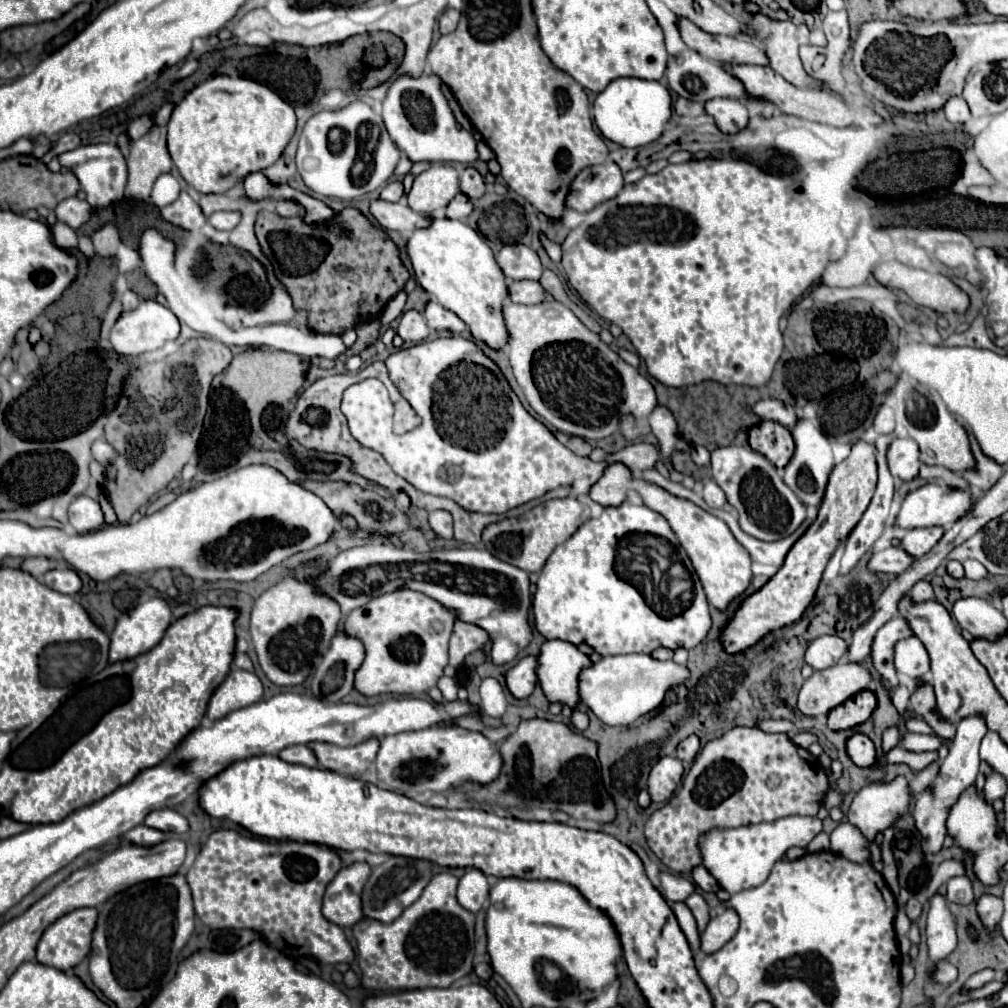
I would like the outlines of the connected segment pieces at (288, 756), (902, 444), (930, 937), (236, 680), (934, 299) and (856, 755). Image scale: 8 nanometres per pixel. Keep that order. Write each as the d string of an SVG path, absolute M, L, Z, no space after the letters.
M288 746L288 750L282 750L278 754L278 758L284 758L284 762L292 762L292 764L308 766L308 768L314 768L318 762L314 752L308 746Z
M896 438L888 446L888 470L892 476L900 480L912 480L918 476L920 460L918 460L918 444L914 440Z
M934 894L926 918L926 940L930 950L930 962L944 960L956 948L956 928L946 900L942 894Z
M232 668L226 680L214 690L206 716L214 722L224 718L228 712L250 706L262 698L262 682L254 672Z
M882 262L882 264L876 266L874 276L876 276L876 280L882 286L902 290L902 292L908 294L908 298L914 304L926 306L926 308L930 308L934 312L940 312L940 314L946 314L946 312L964 314L968 310L968 306L970 306L970 296L964 290L960 290L950 278L946 278L942 274L934 274L934 272L926 272L926 270L916 270L916 268L900 264L900 262Z
M856 732L846 740L846 752L856 766L872 766L876 762L874 744L862 732Z

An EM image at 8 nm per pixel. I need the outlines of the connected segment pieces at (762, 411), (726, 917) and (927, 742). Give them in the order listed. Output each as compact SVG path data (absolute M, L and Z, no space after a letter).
M770 398L768 400L760 400L760 402L756 402L752 406L752 412L758 414L760 418L764 418L764 420L780 422L786 428L792 428L798 422L794 406L790 406L790 404L782 402L782 400L770 400Z
M726 908L718 916L714 916L708 922L706 930L700 934L702 952L710 954L710 952L720 950L736 934L738 926L740 926L740 918L738 918L736 910L732 910L732 908Z
M904 732L900 734L898 746L908 750L908 752L928 752L928 750L938 750L942 744L950 746L952 740L934 736L934 734L914 734L914 732Z

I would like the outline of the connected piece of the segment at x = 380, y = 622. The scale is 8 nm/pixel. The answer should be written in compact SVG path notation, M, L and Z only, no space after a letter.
M408 588L380 594L372 598L372 602L352 610L344 622L344 634L360 638L366 650L360 670L356 670L354 688L364 696L412 696L428 692L436 686L448 664L448 640L454 620L454 610L448 610L434 598Z

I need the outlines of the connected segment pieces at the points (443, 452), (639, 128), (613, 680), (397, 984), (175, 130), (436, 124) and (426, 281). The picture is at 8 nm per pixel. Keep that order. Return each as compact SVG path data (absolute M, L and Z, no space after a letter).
M452 336L420 342L408 350L394 352L386 366L392 382L422 418L422 424L388 442L382 456L398 476L420 492L452 498L464 510L502 514L558 486L570 486L576 494L588 494L606 464L622 462L630 470L646 470L654 468L654 462L660 458L658 448L652 444L628 444L602 462L572 454L542 422L524 410L500 368L472 340Z
M616 78L594 100L594 122L604 138L624 148L638 148L660 138L664 124L672 114L672 98L666 86L654 80Z
M624 654L604 656L600 662L580 672L580 696L582 702L608 726L630 726L638 716L658 708L668 688L684 682L688 670L672 660L660 662L648 654Z
M442 872L424 888L422 896L394 922L384 924L364 918L352 932L358 942L362 984L386 994L412 988L448 988L472 970L474 960L474 914L456 902L458 878Z
M216 76L192 92L184 96L180 104L174 106L174 112L168 122L168 154L178 168L180 176L200 194L224 194L236 184L240 184L248 174L266 170L280 158L286 144L290 142L296 130L296 116L294 108L284 102L278 94L270 88L246 80L246 78L230 78L230 76Z
M410 74L398 76L384 98L382 118L388 134L396 146L406 152L412 162L464 162L472 164L478 160L478 140L472 132L460 130L454 112L442 92L442 82L436 74L422 74L418 78Z
M434 218L430 228L414 230L408 236L408 256L414 266L418 284L446 310L452 310L478 342L500 350L508 344L502 306L508 298L506 276L494 260L490 246L468 226L458 220Z

